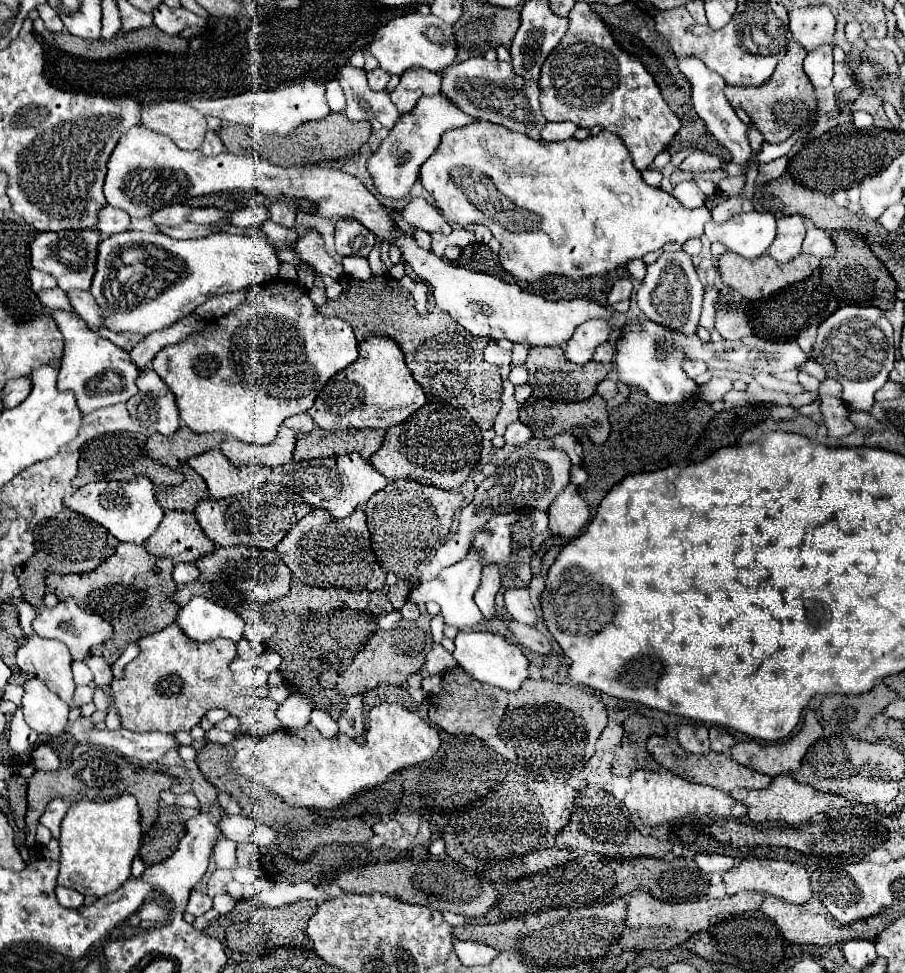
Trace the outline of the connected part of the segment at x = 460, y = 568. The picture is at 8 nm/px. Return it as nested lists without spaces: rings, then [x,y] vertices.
[[[472,547],[468,549],[466,557],[458,563],[454,563],[452,567],[446,567],[438,573],[438,577],[434,577],[428,583],[420,583],[414,587],[414,591],[410,593],[410,599],[414,603],[428,603],[434,601],[440,605],[442,615],[444,615],[444,623],[446,625],[454,625],[458,629],[470,629],[476,627],[482,619],[480,609],[474,603],[474,593],[480,587],[480,575],[482,575],[484,565],[480,563],[480,555],[476,555],[476,551],[472,551]]]

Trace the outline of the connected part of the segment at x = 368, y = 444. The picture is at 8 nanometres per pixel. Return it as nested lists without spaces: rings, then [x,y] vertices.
[[[312,429],[310,433],[298,433],[294,457],[334,457],[344,453],[360,453],[364,459],[370,459],[382,445],[384,429],[352,429],[352,431],[324,431]]]

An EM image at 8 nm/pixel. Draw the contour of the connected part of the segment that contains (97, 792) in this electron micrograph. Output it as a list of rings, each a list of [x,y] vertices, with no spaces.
[[[92,747],[88,749],[84,755],[80,755],[78,759],[74,759],[70,765],[60,767],[58,771],[46,773],[46,771],[34,771],[34,775],[28,781],[28,813],[26,813],[26,827],[28,827],[28,837],[26,837],[26,845],[30,849],[40,849],[40,845],[36,843],[36,827],[38,827],[38,819],[46,809],[46,803],[60,797],[60,799],[68,799],[72,803],[78,803],[80,799],[92,799],[92,801],[108,801],[120,795],[136,795],[138,805],[140,805],[140,817],[142,817],[142,825],[150,827],[156,817],[158,817],[158,801],[160,801],[160,793],[164,789],[170,789],[174,785],[174,779],[170,775],[152,771],[152,769],[142,769],[136,767],[132,763],[128,763],[122,755],[108,751],[106,747]]]

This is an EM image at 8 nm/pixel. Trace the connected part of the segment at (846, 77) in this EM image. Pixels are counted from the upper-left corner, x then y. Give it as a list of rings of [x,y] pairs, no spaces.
[[[845,62],[834,63],[834,75],[832,79],[832,85],[838,91],[852,86],[855,83],[855,79],[852,75],[851,69]]]

